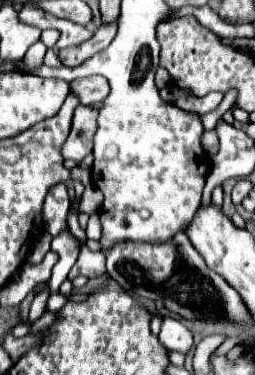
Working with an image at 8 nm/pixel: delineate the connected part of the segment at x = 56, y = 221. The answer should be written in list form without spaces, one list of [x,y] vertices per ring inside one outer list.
[[[56,185],[54,189],[50,189],[44,201],[44,221],[54,237],[68,227],[66,223],[68,209],[70,209],[70,197],[66,193],[66,185]]]

